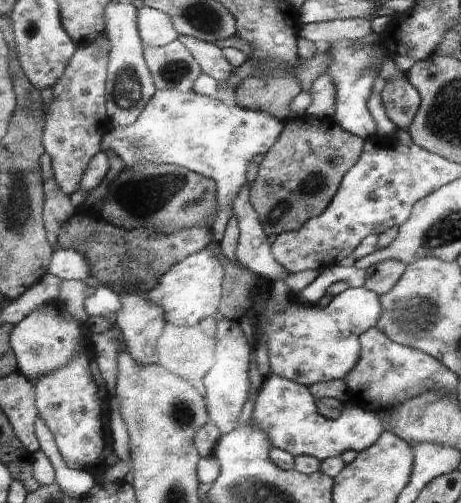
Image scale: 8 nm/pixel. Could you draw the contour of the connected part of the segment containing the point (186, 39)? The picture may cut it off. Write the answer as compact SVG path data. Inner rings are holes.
M179 35L178 40L186 45L186 49L194 55L194 59L204 74L214 78L218 83L230 79L234 68L224 58L222 48L211 42L196 40L188 35Z

